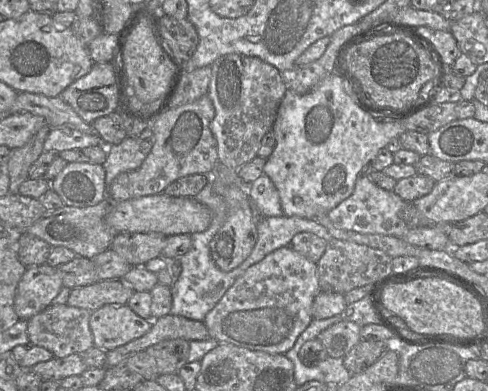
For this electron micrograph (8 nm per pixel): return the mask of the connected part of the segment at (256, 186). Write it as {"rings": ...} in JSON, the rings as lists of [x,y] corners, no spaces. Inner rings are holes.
{"rings":[[[265,173],[248,185],[248,195],[258,216],[284,216],[279,191]]]}

